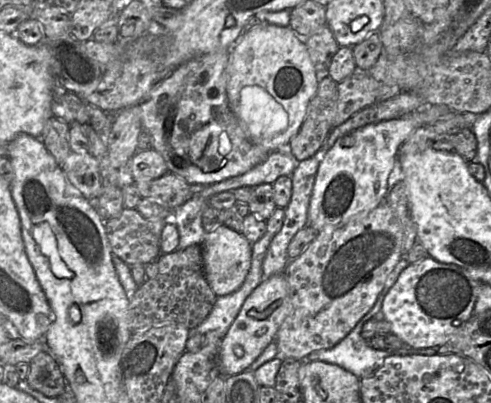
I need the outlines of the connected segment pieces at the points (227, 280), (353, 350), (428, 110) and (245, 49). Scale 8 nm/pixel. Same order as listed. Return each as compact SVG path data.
M220 225L205 233L202 243L202 259L206 279L216 296L228 295L244 282L251 266L252 244L242 233Z
M403 255L387 276L384 288L373 307L361 318L349 334L332 348L316 350L310 353L306 360L337 364L358 378L362 378L377 369L386 357L394 355L392 352L388 353L388 350L377 350L370 347L366 339L362 337L361 331L366 321L369 321L375 314L379 313L386 294L395 284L403 269L409 264L410 262Z
M424 105L410 114L372 123L340 138L320 156L308 211L308 225L321 231L325 226L341 226L351 217L383 201L389 192L388 179L398 160L399 149L418 127L449 113L445 105Z
M260 23L244 30L229 52L226 86L229 107L245 136L269 152L286 147L299 132L319 80L320 73L304 39L289 26Z

